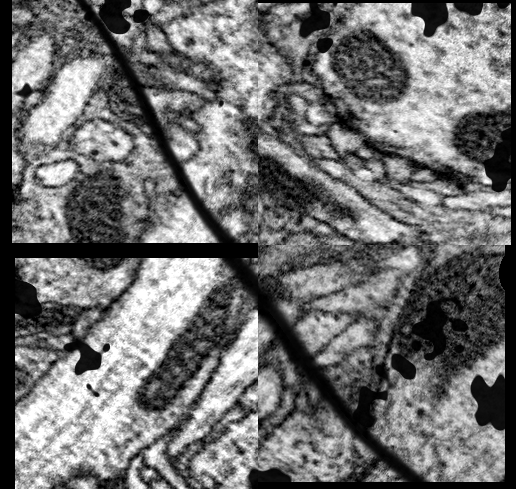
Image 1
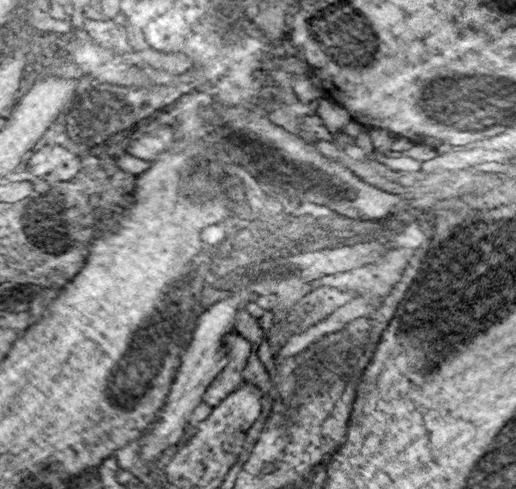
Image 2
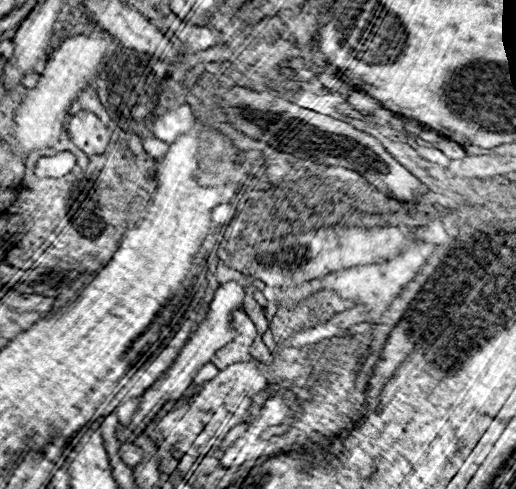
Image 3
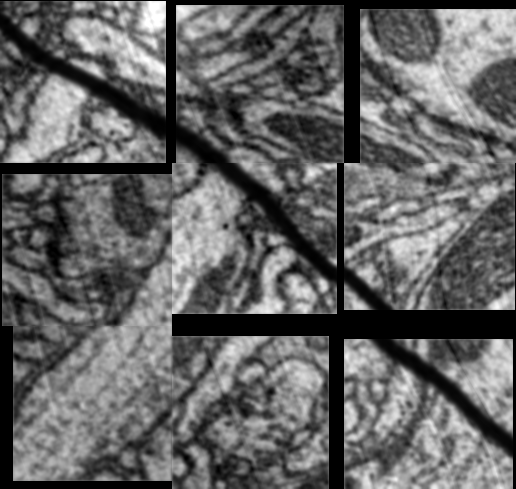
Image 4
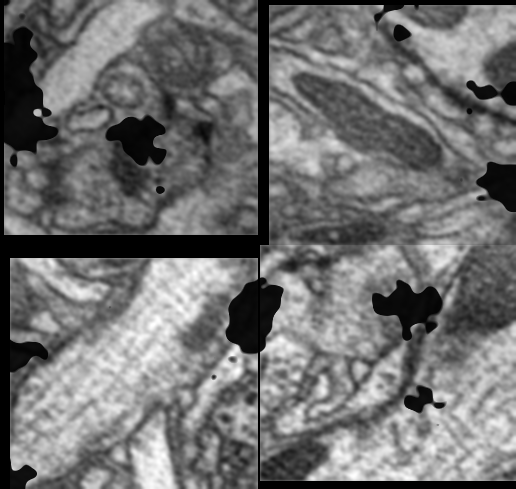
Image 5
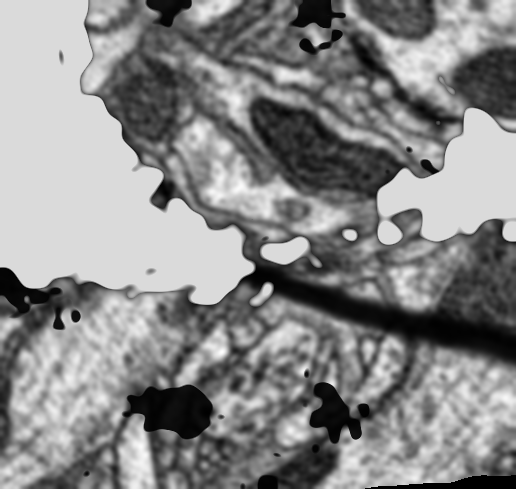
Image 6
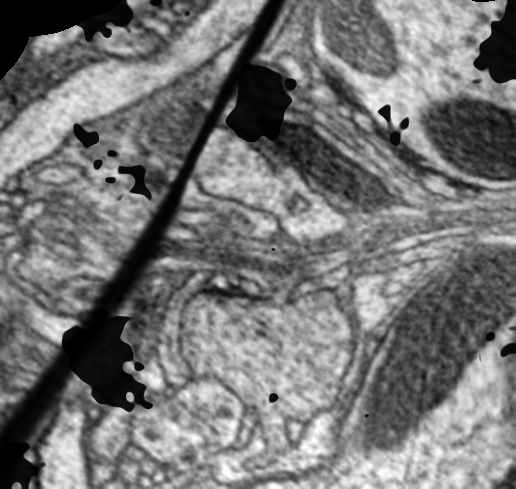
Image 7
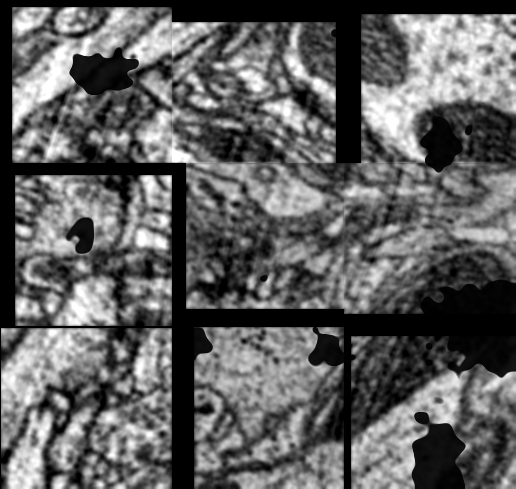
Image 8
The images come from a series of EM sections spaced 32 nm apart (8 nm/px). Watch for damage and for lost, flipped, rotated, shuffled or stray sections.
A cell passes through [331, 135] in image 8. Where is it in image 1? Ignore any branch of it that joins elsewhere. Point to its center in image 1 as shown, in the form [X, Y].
[347, 141]

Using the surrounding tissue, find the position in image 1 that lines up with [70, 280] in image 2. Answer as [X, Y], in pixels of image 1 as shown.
[115, 299]

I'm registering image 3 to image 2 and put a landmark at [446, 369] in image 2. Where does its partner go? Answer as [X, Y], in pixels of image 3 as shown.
[468, 365]

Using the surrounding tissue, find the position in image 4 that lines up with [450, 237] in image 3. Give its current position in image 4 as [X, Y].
[484, 203]

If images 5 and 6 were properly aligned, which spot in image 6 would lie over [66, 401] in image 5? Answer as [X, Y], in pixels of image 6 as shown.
[58, 386]

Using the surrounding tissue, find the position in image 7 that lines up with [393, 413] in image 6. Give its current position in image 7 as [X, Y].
[320, 487]

